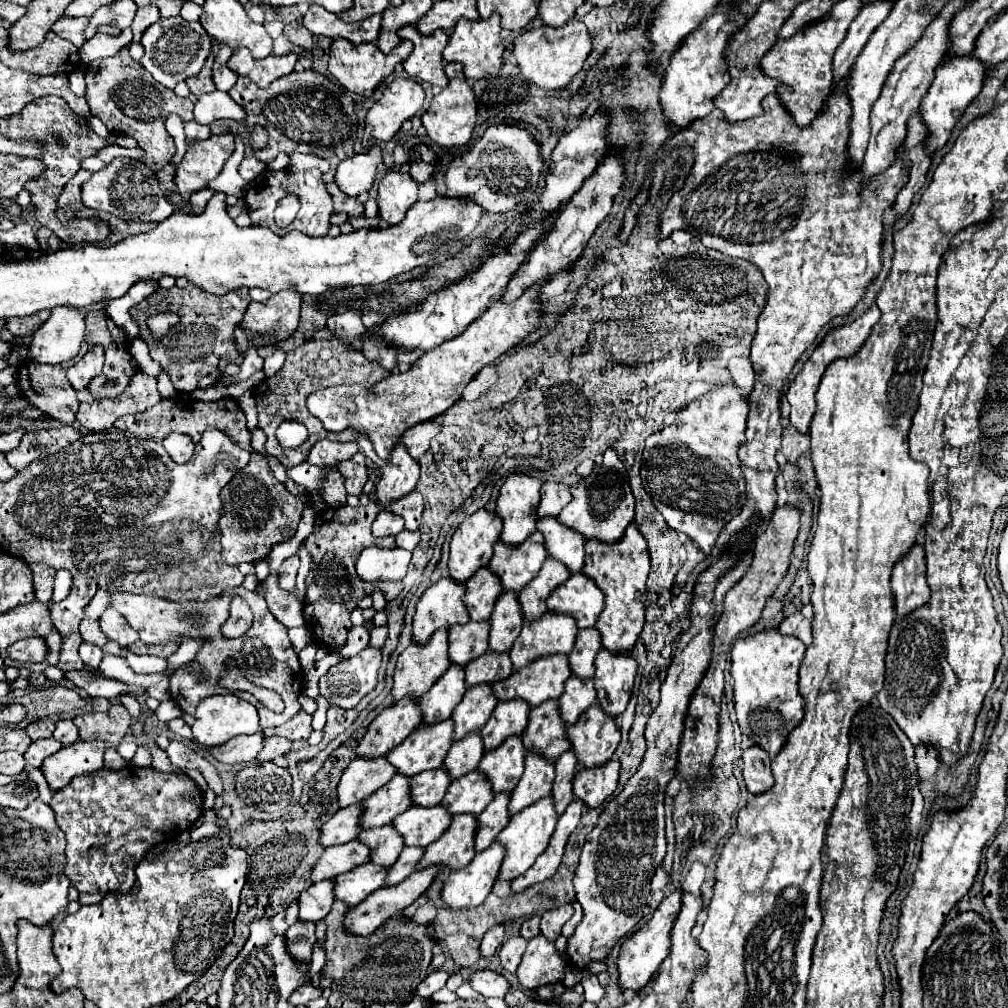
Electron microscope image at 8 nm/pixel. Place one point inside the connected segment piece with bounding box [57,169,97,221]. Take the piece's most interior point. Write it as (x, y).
(69, 206)

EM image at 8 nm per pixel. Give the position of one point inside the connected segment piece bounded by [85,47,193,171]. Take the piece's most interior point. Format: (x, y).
(121, 93)

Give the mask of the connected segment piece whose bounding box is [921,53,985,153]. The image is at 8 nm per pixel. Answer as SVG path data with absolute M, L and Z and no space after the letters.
M953 53L951 57L947 57L945 61L941 61L937 65L933 85L929 87L927 95L921 99L921 117L931 131L925 145L931 153L935 153L937 149L941 149L947 143L949 133L955 127L957 119L965 111L965 107L979 95L979 91L983 87L983 79L985 79L985 65L975 55L969 55L969 53L965 53L965 55Z

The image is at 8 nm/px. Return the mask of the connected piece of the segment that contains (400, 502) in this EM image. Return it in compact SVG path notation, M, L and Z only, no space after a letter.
M411 491L409 495L393 501L389 505L389 511L401 515L405 519L407 531L417 531L421 523L421 511L423 511L423 497L419 491Z

